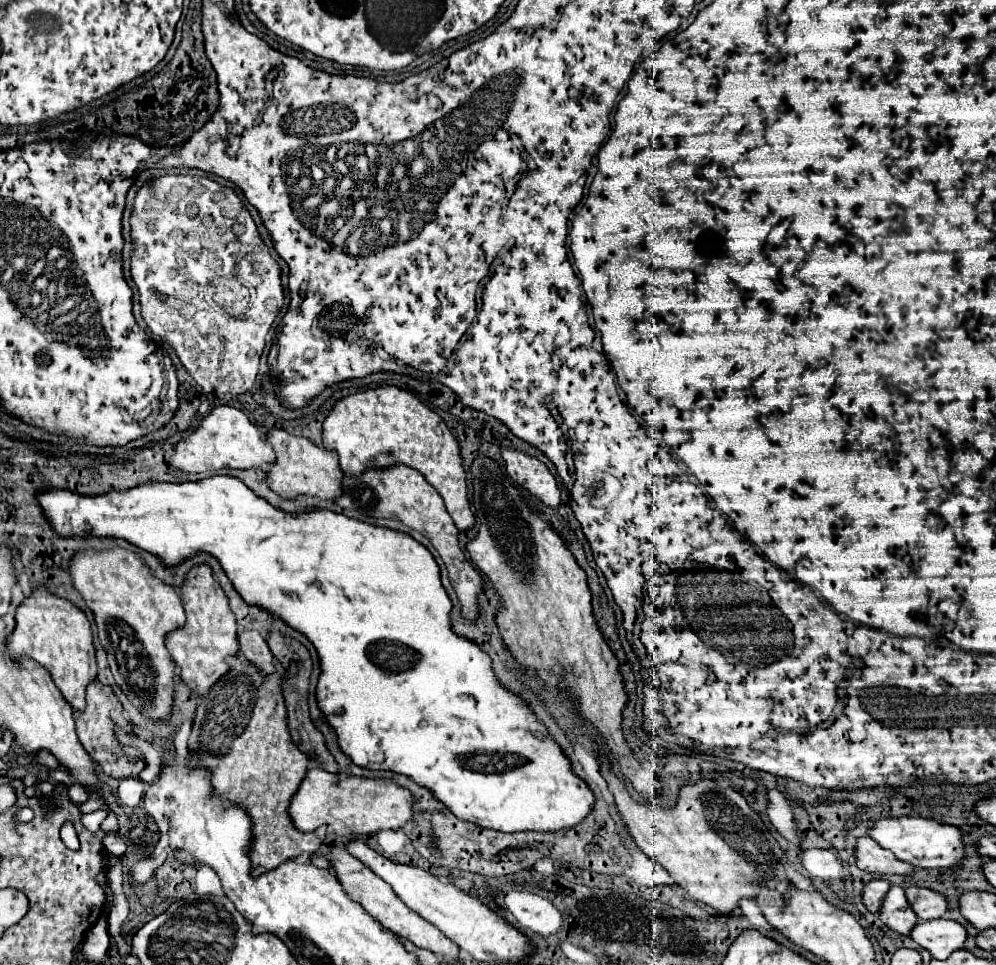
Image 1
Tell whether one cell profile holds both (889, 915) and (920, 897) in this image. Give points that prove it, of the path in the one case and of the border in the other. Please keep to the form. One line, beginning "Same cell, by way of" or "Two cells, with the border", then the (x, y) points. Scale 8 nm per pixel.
Two cells, with the border (905, 887), (907, 901), (910, 903), (911, 909), (914, 910), (914, 912), (918, 915), (919, 921)

